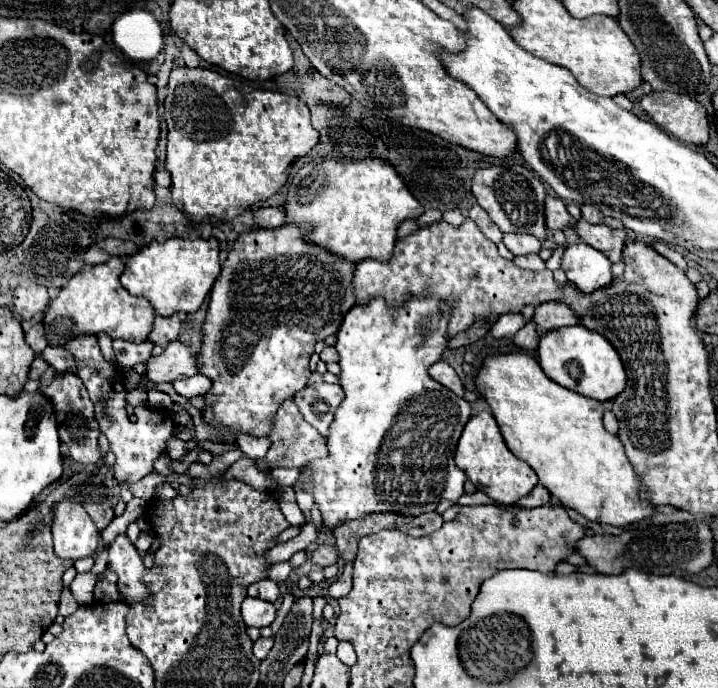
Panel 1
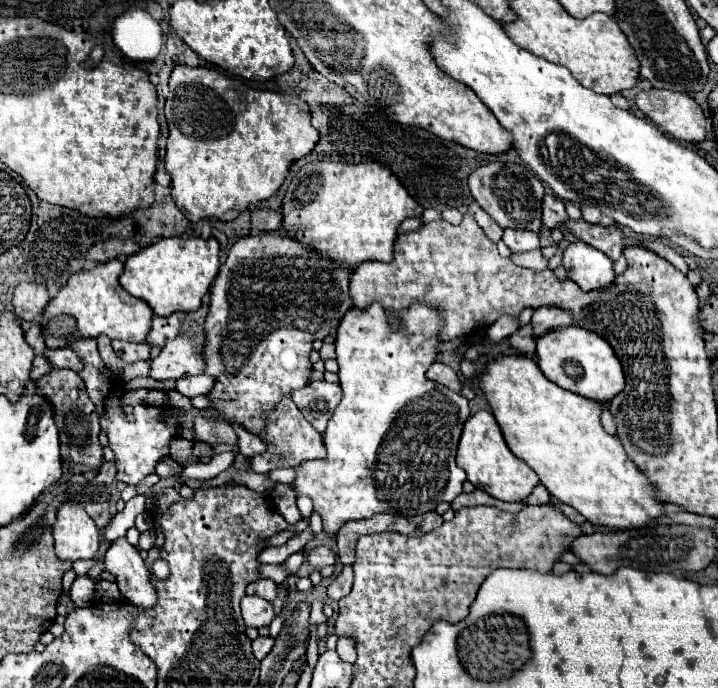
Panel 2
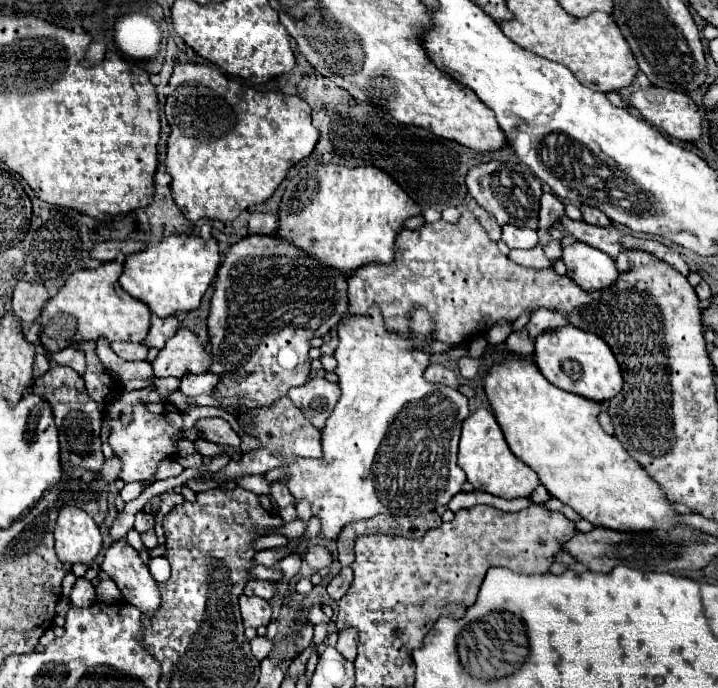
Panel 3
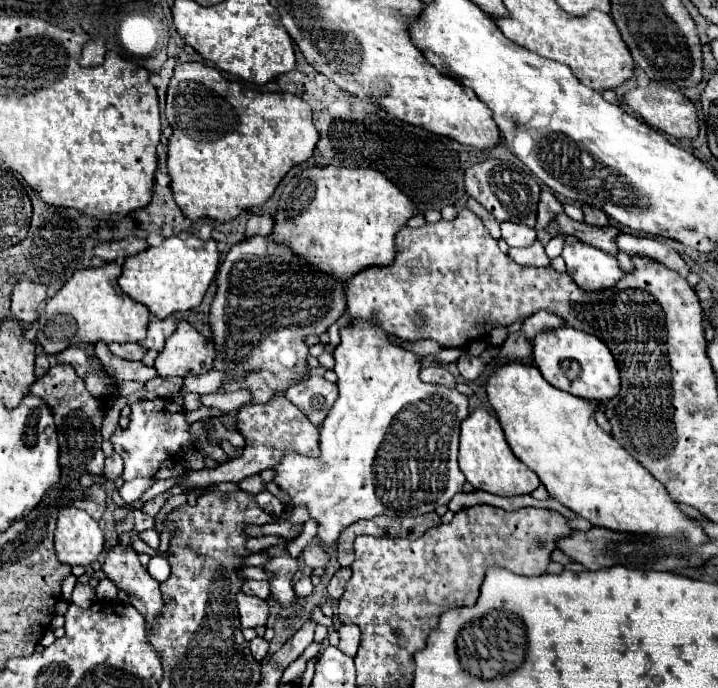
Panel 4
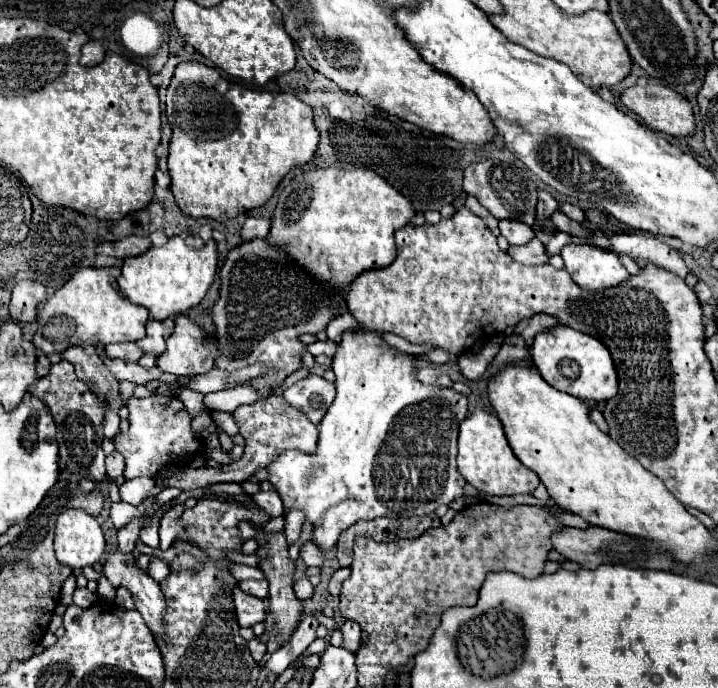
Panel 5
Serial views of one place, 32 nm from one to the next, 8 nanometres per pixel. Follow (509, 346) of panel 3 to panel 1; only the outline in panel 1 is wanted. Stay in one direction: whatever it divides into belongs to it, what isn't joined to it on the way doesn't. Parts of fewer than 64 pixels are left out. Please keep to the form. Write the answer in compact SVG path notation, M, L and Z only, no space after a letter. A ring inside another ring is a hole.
M526 324L522 330L518 330L514 334L514 344L524 350L524 352L530 352L536 354L536 348L538 348L538 336L536 336L536 326L534 324Z

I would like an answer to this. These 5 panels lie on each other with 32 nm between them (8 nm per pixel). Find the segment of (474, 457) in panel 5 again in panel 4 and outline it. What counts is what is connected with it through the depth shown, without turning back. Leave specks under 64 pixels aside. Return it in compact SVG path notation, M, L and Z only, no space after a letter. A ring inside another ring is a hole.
M486 410L472 412L460 426L460 452L458 466L464 472L466 480L476 488L496 496L516 496L530 494L540 486L538 476L528 470L510 450L498 418Z

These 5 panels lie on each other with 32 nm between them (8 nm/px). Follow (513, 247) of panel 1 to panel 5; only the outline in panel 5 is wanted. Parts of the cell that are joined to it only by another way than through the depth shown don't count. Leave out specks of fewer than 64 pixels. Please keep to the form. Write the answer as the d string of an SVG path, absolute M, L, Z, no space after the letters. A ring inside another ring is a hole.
M500 220L500 232L514 246L526 244L534 238L534 230L520 220Z

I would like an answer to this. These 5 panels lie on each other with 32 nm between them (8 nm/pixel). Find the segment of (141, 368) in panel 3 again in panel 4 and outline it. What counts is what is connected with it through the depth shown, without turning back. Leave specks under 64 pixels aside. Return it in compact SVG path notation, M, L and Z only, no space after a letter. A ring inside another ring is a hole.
M96 344L96 356L100 358L100 362L104 364L104 368L108 370L110 376L114 376L118 382L122 380L136 380L140 384L146 384L152 378L158 378L154 368L148 368L140 362L126 362L120 360L116 356L112 356L106 348L106 344Z

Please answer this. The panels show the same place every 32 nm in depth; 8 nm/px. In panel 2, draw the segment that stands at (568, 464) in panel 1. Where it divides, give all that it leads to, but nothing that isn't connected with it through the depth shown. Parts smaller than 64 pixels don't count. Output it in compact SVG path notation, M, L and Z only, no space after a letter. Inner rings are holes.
M504 356L490 362L486 374L480 378L480 388L492 406L508 448L538 474L550 496L572 506L588 522L596 526L610 526L614 530L646 528L666 516L666 502L656 498L656 488L648 482L646 474L628 458L620 440L604 432L600 424L600 402L582 398L552 384L540 372L538 364L526 356Z

